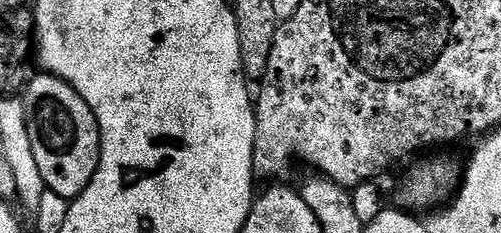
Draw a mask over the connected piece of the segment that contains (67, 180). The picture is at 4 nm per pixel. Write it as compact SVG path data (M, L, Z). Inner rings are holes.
M40 74L28 81L23 92L27 114L27 134L31 138L31 154L39 165L39 174L46 189L59 198L72 202L95 178L95 170L101 157L101 131L99 122L79 98L77 91L58 76Z

